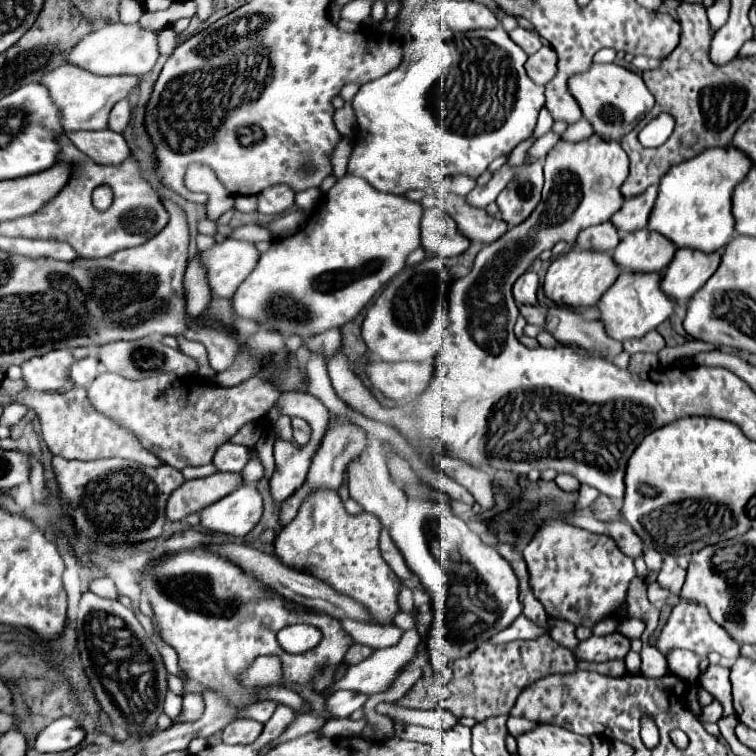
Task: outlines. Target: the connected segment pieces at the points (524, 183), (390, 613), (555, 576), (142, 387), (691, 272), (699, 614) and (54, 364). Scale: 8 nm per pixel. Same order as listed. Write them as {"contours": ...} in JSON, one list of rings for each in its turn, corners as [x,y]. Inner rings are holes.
{"contours":[[[[535,161],[531,167],[523,167],[507,185],[507,197],[505,189],[497,197],[497,205],[501,211],[501,217],[509,223],[509,227],[519,225],[523,219],[531,215],[531,211],[537,207],[541,199],[543,189],[543,163]]],[[[317,487],[303,501],[299,515],[275,539],[275,553],[279,561],[295,567],[309,567],[313,577],[359,599],[379,623],[391,623],[395,613],[399,613],[397,593],[401,585],[399,577],[381,557],[379,531],[381,521],[375,515],[347,515],[337,491],[323,491],[323,487]]],[[[545,521],[533,541],[523,549],[523,557],[529,567],[529,587],[535,599],[543,603],[547,615],[583,627],[593,627],[605,617],[615,615],[625,605],[629,585],[637,577],[633,559],[621,553],[621,549],[609,535],[591,533],[565,521]]],[[[101,373],[99,379],[95,379],[89,385],[87,397],[99,413],[115,419],[119,425],[133,431],[139,437],[139,441],[143,443],[143,447],[149,449],[151,453],[155,453],[165,465],[171,465],[181,471],[187,465],[211,463],[213,453],[221,443],[229,441],[229,437],[233,437],[243,425],[257,423],[269,413],[269,409],[275,405],[277,397],[279,397],[279,391],[267,379],[259,381],[259,377],[261,375],[245,379],[243,383],[235,385],[235,387],[213,387],[199,377],[179,379],[179,377],[171,377],[171,375],[159,375],[159,377],[143,379],[143,381],[131,381],[131,379],[125,379],[115,373]],[[265,383],[269,387],[259,389],[259,385],[265,385]]],[[[695,249],[675,251],[673,261],[667,265],[661,277],[661,291],[679,303],[683,309],[687,307],[693,293],[705,285],[705,281],[715,273],[719,267],[721,255],[715,251],[711,255]]],[[[681,601],[673,607],[667,625],[659,635],[657,649],[663,655],[667,655],[675,647],[707,655],[711,651],[711,641],[723,641],[721,645],[725,645],[727,641],[729,645],[731,637],[709,617],[707,607],[693,601]]],[[[55,349],[49,351],[47,355],[31,357],[21,365],[27,389],[37,389],[37,391],[71,389],[73,383],[69,377],[69,369],[73,361],[75,359],[69,349]]]]}

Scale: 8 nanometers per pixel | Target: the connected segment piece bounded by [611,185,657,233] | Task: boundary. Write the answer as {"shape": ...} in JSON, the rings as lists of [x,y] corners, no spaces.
{"shape":[[[651,185],[643,195],[637,195],[635,199],[625,199],[623,207],[611,217],[611,223],[619,227],[619,233],[639,231],[647,225],[655,195],[657,195],[657,185]]]}

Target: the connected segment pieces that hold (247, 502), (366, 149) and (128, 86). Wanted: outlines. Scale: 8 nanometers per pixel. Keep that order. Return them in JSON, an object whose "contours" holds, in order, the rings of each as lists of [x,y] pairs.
{"contours":[[[[241,485],[201,511],[201,525],[211,533],[245,537],[259,523],[263,497],[255,485]]],[[[501,25],[495,29],[475,29],[475,31],[465,31],[465,33],[443,31],[435,39],[413,39],[413,41],[405,43],[401,65],[397,69],[393,69],[391,73],[361,85],[361,89],[357,91],[357,95],[353,99],[353,109],[355,109],[355,117],[357,117],[357,125],[359,125],[359,137],[355,141],[353,153],[349,157],[347,171],[367,179],[377,191],[395,193],[395,195],[405,195],[411,189],[423,189],[435,181],[441,181],[447,175],[479,177],[483,171],[487,171],[491,161],[495,161],[497,157],[509,157],[509,153],[515,149],[517,143],[521,143],[523,139],[533,135],[533,129],[537,125],[537,115],[539,115],[541,107],[545,105],[545,95],[543,95],[543,87],[531,83],[531,79],[527,77],[527,71],[525,71],[527,57],[529,55],[523,53],[523,49],[517,47],[509,39],[507,31]]],[[[63,63],[59,69],[43,75],[39,81],[49,89],[53,103],[61,113],[61,123],[65,131],[99,131],[109,121],[109,111],[115,103],[128,96],[129,92],[139,83],[139,79],[132,75],[99,76]]]]}

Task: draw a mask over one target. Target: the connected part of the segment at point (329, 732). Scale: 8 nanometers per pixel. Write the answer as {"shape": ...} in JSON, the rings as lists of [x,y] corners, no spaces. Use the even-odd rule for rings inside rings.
{"shape":[[[330,719],[320,729],[320,734],[331,738],[349,738],[359,736],[364,728],[361,722],[349,719]]]}

